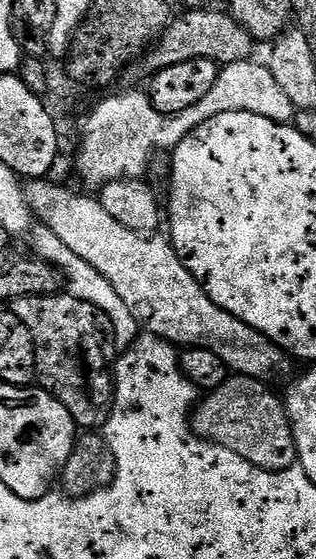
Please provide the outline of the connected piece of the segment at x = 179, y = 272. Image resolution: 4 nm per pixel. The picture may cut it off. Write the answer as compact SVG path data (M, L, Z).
M33 179L24 186L24 193L29 200L29 211L40 224L45 225L70 251L75 251L83 263L91 263L111 287L115 287L115 295L127 303L127 311L137 320L138 326L146 334L168 341L174 347L188 347L194 345L207 351L215 351L219 359L223 359L225 366L234 374L243 377L255 377L269 379L272 373L281 373L288 367L290 358L285 350L281 349L271 339L267 339L255 327L235 319L227 311L220 309L209 296L204 287L196 281L187 271L187 267L179 259L179 255L173 249L172 240L161 235L146 235L136 233L123 223L111 219L108 211L103 211L100 200L96 196L84 197L81 193L72 193L61 185L52 185L49 179Z

